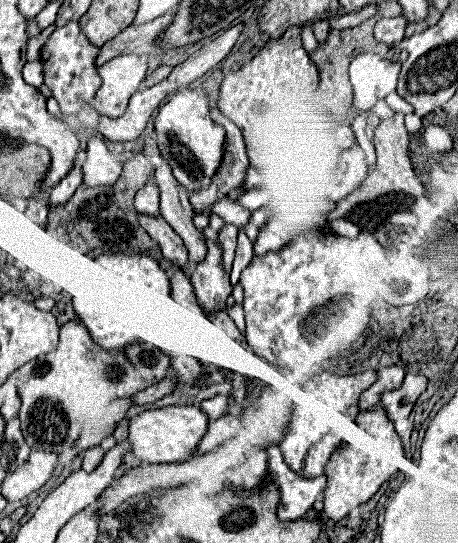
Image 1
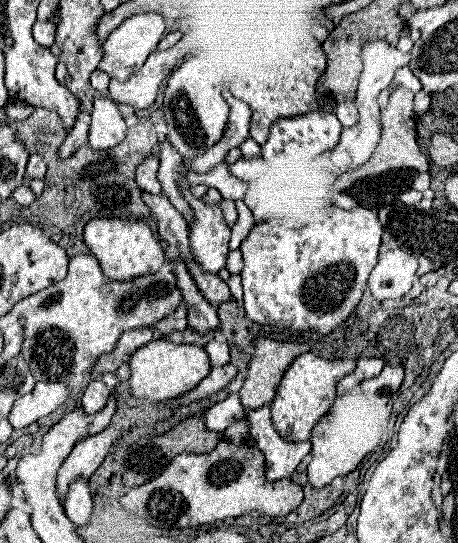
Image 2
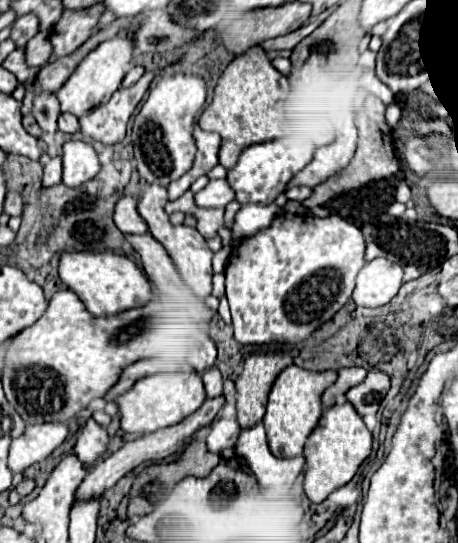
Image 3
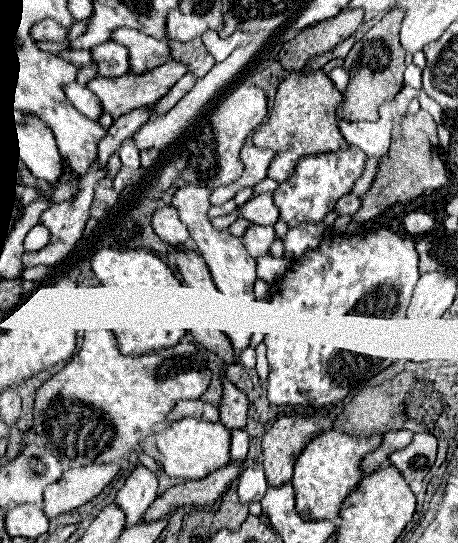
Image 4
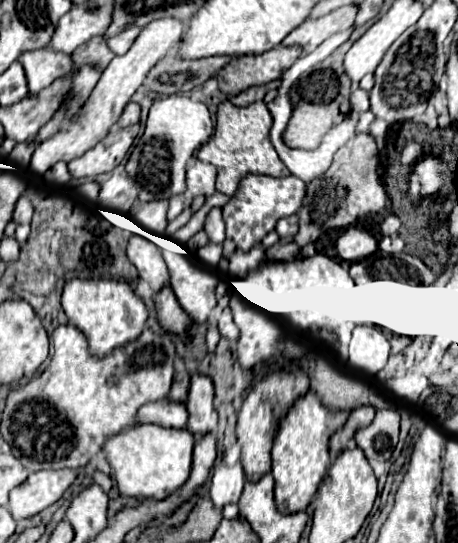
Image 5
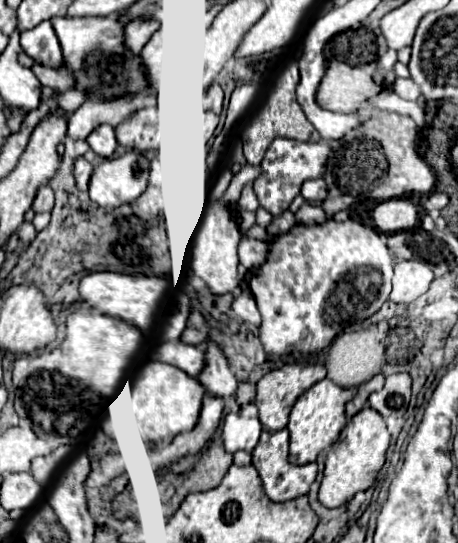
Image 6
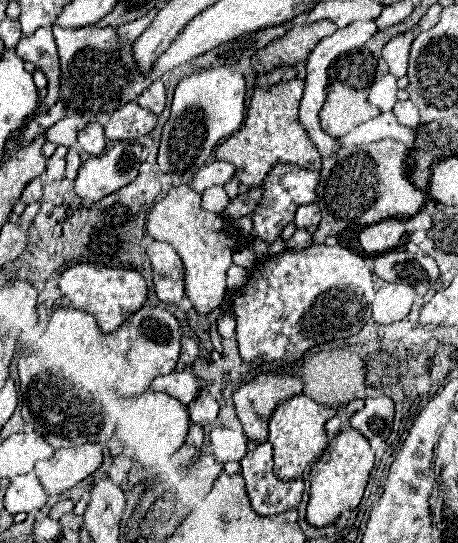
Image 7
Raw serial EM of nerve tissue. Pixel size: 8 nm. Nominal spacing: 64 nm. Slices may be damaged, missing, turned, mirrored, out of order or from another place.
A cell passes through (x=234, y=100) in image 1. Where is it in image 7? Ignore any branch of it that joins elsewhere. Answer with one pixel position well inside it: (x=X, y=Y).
(x=272, y=135)

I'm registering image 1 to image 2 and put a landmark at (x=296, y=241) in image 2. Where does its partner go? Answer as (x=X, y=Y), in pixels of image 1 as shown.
(x=295, y=276)

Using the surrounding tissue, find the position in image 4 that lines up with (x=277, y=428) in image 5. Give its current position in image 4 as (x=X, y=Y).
(x=299, y=452)

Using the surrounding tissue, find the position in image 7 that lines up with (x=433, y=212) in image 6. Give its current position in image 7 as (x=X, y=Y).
(x=413, y=232)

